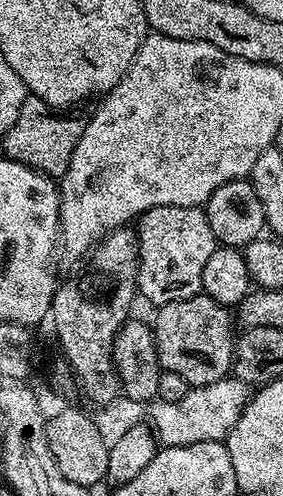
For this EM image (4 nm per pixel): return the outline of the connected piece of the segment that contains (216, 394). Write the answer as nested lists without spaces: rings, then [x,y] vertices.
[[[234,376],[213,384],[190,387],[177,401],[154,401],[147,407],[148,427],[163,446],[188,446],[201,442],[220,442],[226,439],[233,425],[240,419],[251,395],[248,383]]]

